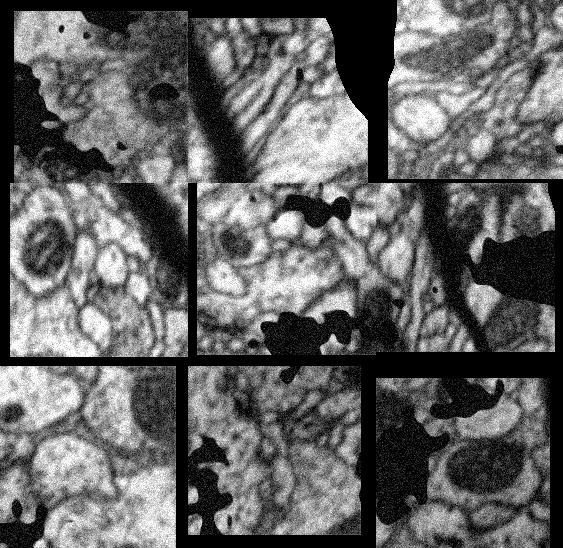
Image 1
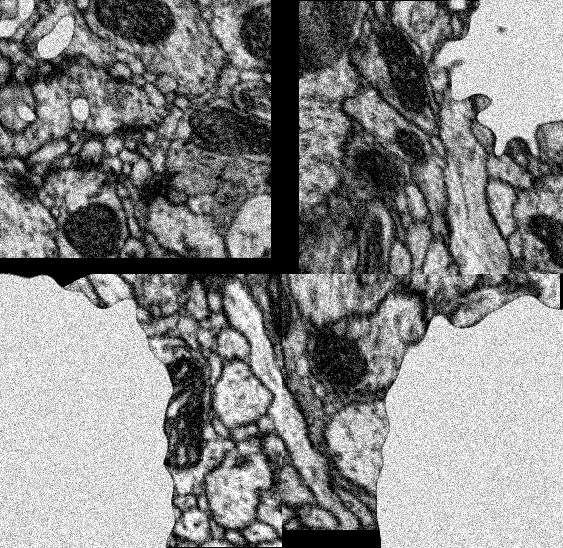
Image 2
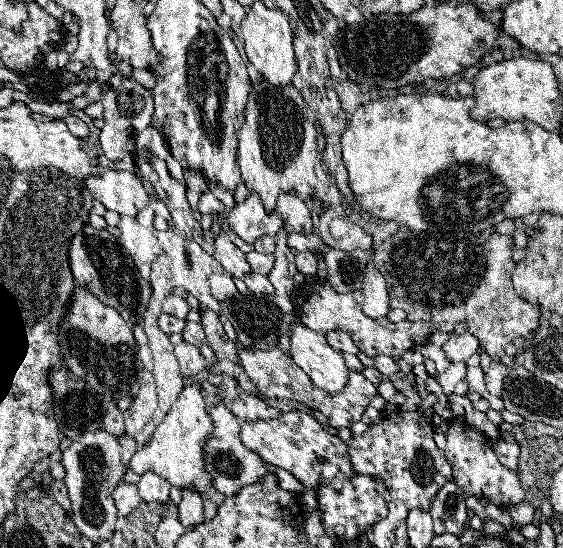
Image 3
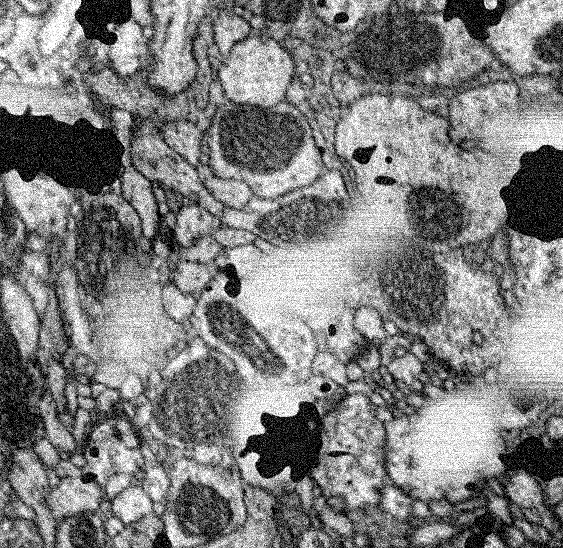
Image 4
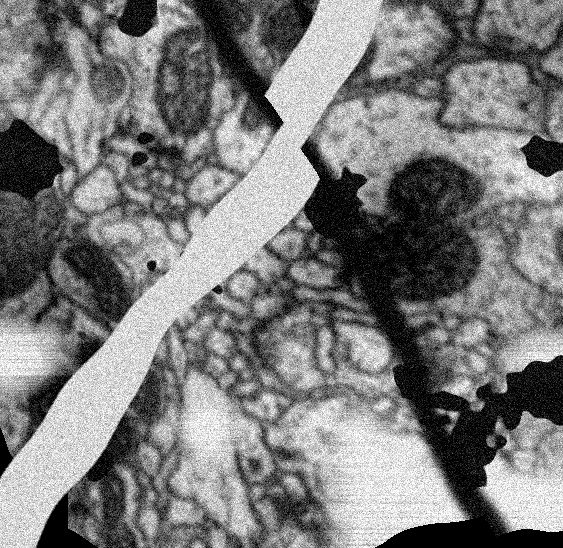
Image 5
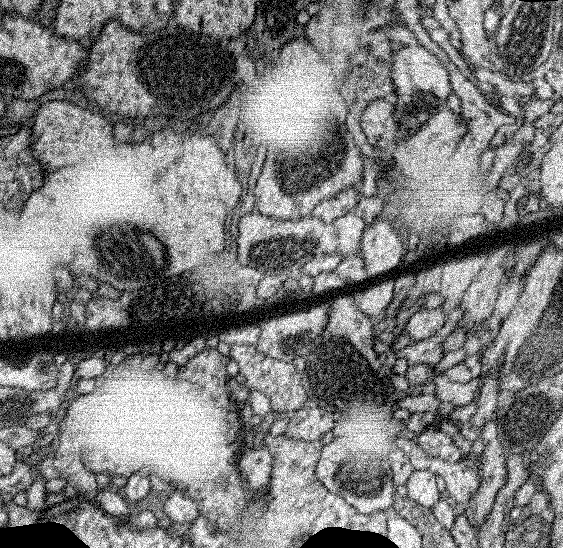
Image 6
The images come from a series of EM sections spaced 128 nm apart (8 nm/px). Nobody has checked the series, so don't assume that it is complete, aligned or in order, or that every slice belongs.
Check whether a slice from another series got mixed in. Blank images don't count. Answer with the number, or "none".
none

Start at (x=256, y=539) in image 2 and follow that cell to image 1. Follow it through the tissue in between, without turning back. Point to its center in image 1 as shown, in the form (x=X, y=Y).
(x=364, y=195)

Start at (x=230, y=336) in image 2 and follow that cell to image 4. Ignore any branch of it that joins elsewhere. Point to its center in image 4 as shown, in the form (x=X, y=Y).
(x=229, y=29)

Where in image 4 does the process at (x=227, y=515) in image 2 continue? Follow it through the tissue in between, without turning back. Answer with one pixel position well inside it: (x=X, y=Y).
(x=273, y=151)

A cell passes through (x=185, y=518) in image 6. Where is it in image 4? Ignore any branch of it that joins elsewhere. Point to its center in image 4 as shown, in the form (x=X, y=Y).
(x=337, y=525)

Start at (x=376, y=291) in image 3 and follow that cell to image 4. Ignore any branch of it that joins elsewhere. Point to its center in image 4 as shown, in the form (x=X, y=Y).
(x=368, y=322)

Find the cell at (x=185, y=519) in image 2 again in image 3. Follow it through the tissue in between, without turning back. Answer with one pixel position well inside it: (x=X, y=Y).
(x=247, y=223)

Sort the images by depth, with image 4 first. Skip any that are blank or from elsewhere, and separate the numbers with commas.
4, 6, 1, 3, 5, 2

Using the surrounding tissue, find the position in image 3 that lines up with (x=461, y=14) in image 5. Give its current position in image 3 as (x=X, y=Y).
(x=484, y=18)

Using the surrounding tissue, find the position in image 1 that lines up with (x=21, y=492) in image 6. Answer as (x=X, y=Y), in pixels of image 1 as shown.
(x=450, y=143)

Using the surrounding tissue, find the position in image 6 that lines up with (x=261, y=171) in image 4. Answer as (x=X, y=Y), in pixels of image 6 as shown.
(x=308, y=184)

